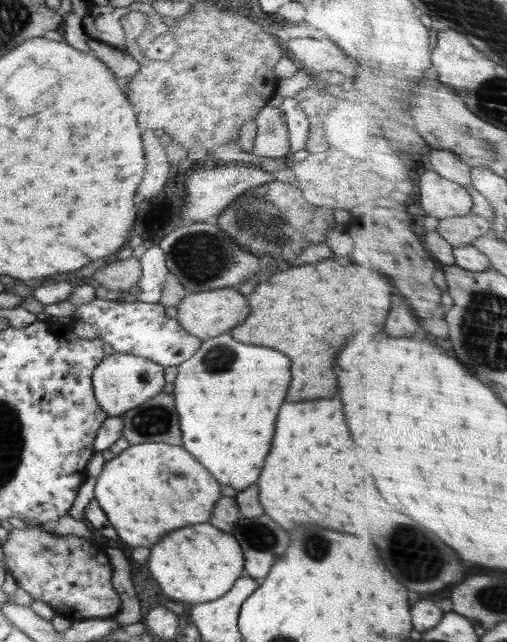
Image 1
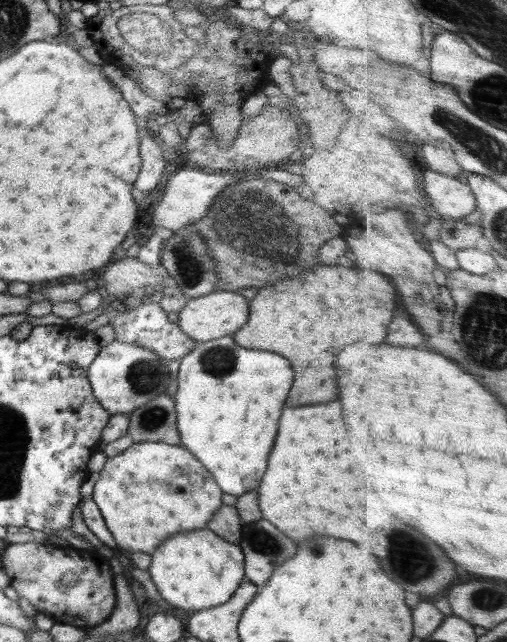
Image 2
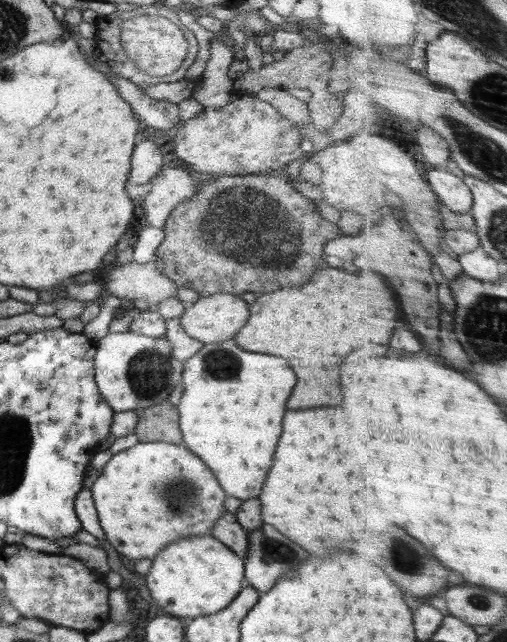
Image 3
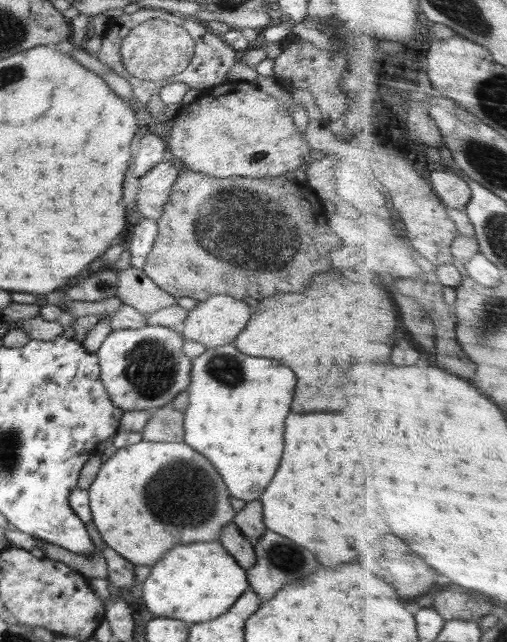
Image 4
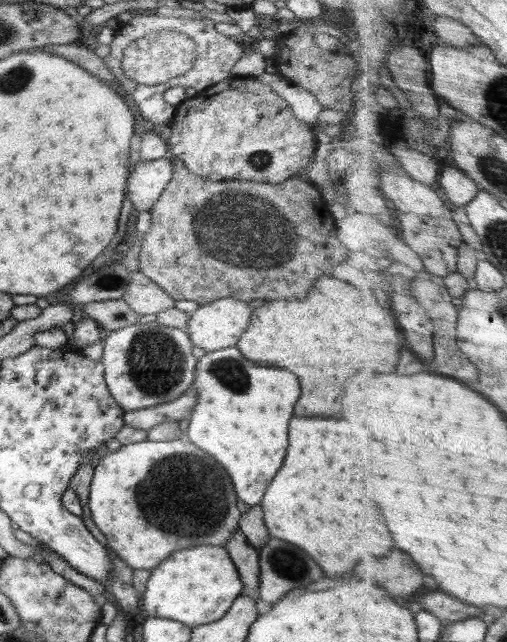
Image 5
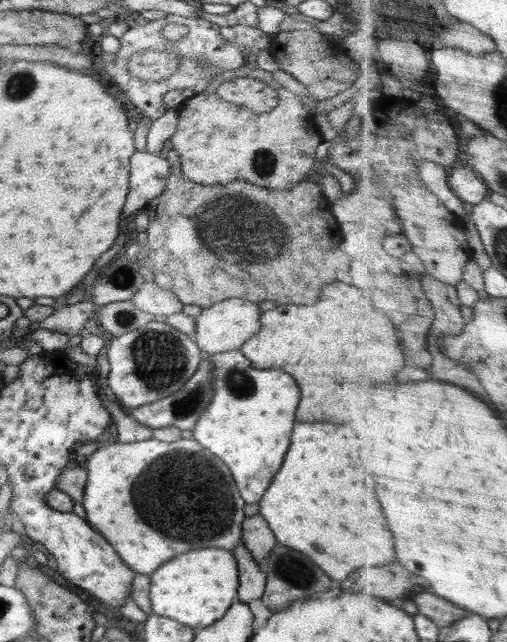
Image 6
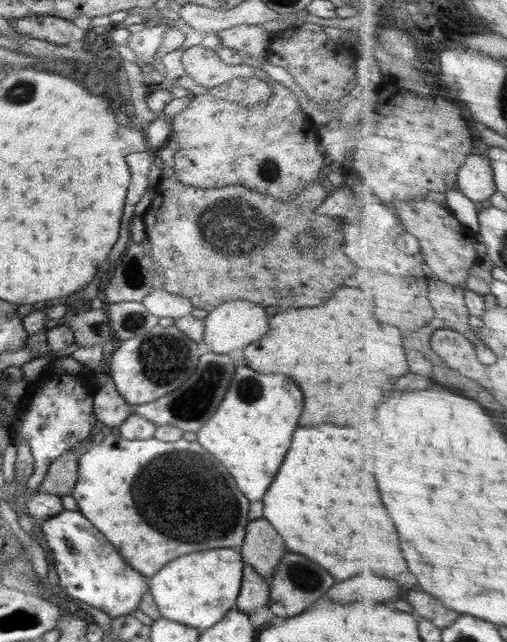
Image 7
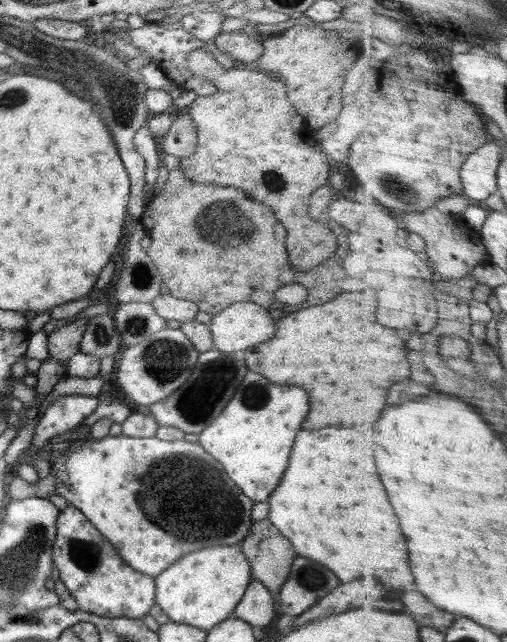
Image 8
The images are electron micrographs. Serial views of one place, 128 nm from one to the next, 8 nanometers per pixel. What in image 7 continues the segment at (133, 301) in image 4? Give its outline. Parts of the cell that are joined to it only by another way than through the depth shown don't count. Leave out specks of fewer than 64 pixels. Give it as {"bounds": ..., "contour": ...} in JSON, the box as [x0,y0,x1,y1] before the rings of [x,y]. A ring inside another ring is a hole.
{"bounds":[141,289,194,319],"contour":[[[152,289],[144,297],[141,304],[158,319],[173,318],[180,319],[184,316],[191,315],[194,306],[188,298],[172,294],[166,289]]]}

